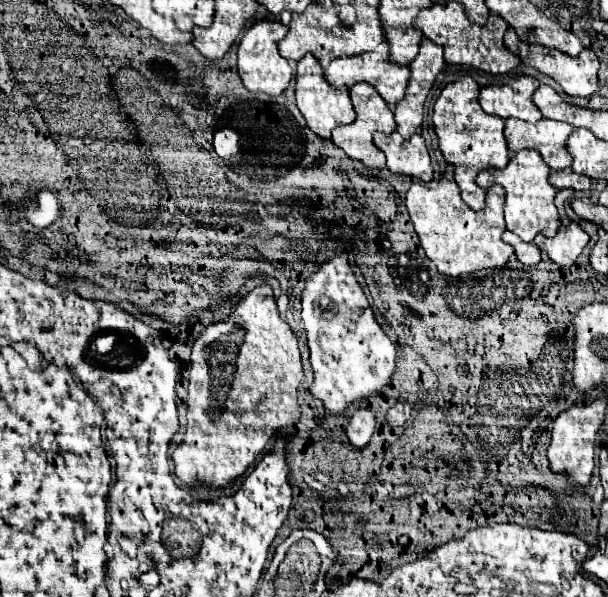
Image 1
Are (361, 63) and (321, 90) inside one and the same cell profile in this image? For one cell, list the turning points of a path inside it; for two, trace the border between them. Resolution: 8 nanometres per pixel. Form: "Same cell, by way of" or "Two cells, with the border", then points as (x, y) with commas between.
Two cells, with the border (324, 69), (324, 76), (326, 77), (326, 80), (330, 84), (332, 84), (332, 86), (335, 86), (336, 88), (347, 86), (350, 89)

